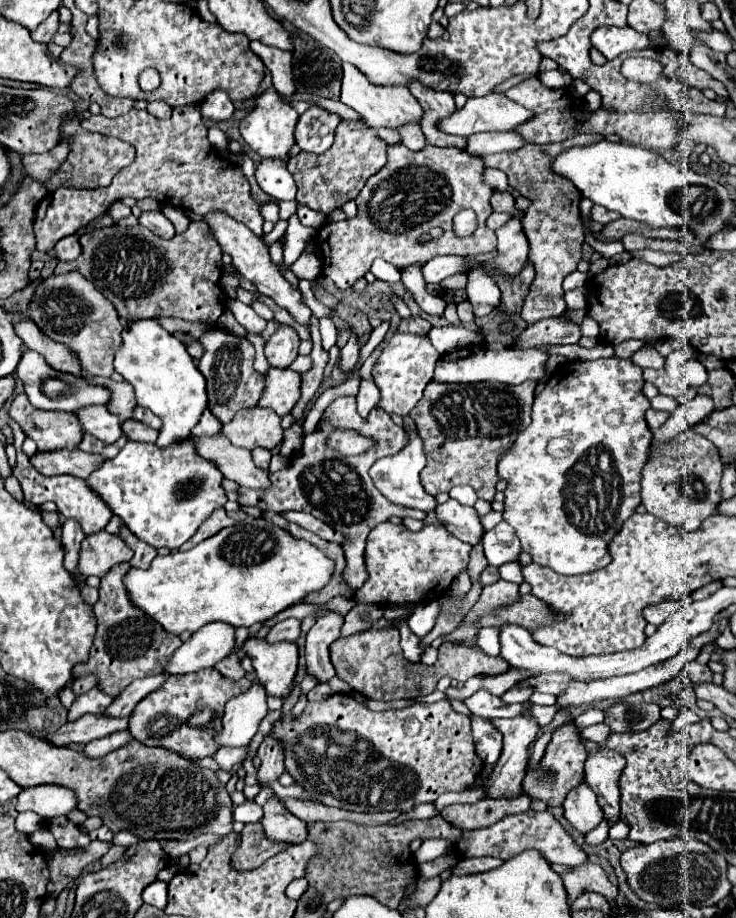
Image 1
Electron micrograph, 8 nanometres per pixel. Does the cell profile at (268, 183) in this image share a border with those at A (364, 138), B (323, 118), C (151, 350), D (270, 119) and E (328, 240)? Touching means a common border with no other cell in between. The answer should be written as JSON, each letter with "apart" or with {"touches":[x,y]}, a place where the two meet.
{"A":{"touches":[293,179]},"B":"apart","C":"apart","D":{"touches":[273,158]},"E":"apart"}

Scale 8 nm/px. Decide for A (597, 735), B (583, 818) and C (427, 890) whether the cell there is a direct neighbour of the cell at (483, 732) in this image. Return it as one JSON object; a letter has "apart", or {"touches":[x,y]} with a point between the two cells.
{"A":"apart","B":"apart","C":"apart"}

